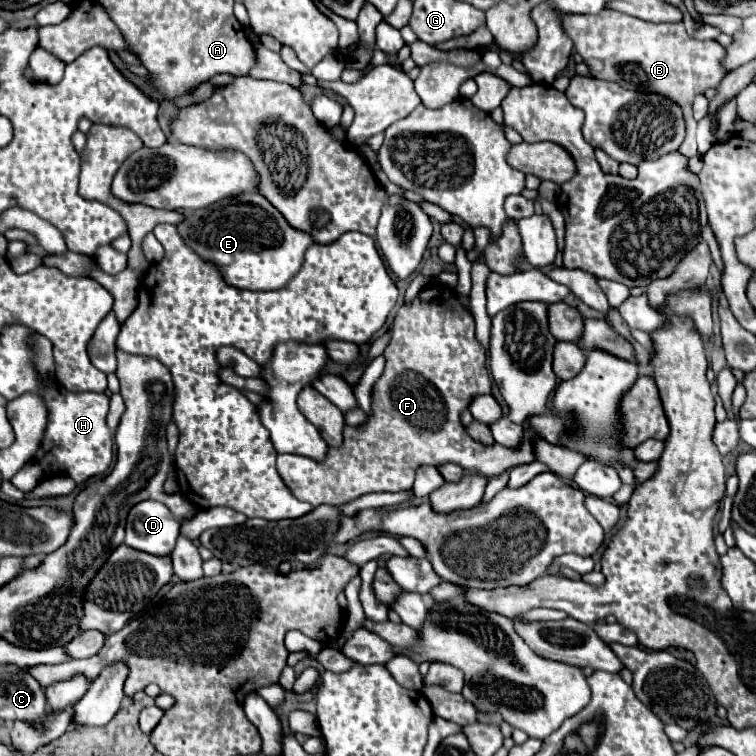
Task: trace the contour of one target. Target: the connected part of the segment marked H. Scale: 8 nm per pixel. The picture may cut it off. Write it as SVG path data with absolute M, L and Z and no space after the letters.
M54 382L46 388L44 398L48 406L48 426L42 446L36 452L36 456L30 462L26 462L22 470L12 478L12 484L18 490L28 492L46 476L64 474L80 484L92 476L104 474L112 464L112 456L114 456L114 440L106 424L108 396L96 392L74 394L68 392L64 386L60 386L58 382Z

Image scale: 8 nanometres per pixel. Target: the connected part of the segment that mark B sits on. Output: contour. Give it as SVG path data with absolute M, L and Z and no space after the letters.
M610 8L600 14L562 14L562 28L594 78L618 82L626 90L660 94L678 104L686 120L686 140L678 150L688 158L698 154L696 120L692 116L694 98L708 88L718 88L716 84L728 74L722 66L726 50L716 40L692 40L682 22L654 24Z

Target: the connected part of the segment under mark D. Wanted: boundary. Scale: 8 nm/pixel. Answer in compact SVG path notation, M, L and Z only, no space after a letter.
M144 500L128 512L124 544L164 556L172 552L178 530L180 520L162 502Z

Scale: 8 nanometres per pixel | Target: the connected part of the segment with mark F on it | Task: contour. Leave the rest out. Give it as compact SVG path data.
M444 284L428 286L410 304L404 304L398 310L392 326L394 326L392 340L384 350L386 368L372 390L372 418L368 418L368 422L362 428L346 426L344 448L328 450L328 458L324 464L316 464L314 460L308 460L304 456L278 454L276 470L298 500L308 502L312 506L346 504L368 492L410 490L410 486L414 484L416 470L424 464L442 466L454 462L464 470L492 478L508 468L536 460L532 448L533 435L524 425L522 444L512 450L498 444L484 446L474 442L460 422L460 412L470 408L472 398L491 393L492 378L490 372L486 370L488 368L486 352L484 348L480 348L480 344L476 344L474 338L474 318L468 316L464 308L460 308L456 292L452 288L448 286L444 288Z

